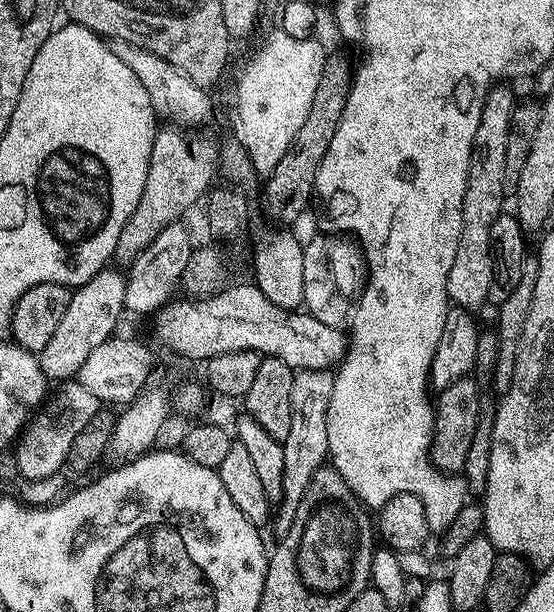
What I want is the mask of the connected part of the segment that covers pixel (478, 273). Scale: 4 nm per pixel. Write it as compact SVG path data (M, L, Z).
M497 84L485 95L483 116L479 120L479 132L475 132L475 140L471 148L471 164L467 172L467 192L463 196L463 224L459 232L459 244L455 248L455 264L451 264L451 272L447 272L447 292L450 303L466 312L477 312L481 305L489 302L489 289L493 283L493 249L491 248L491 224L503 212L501 206L505 202L505 165L507 164L507 132L511 128L511 116L515 105L515 97L508 90L508 85Z

